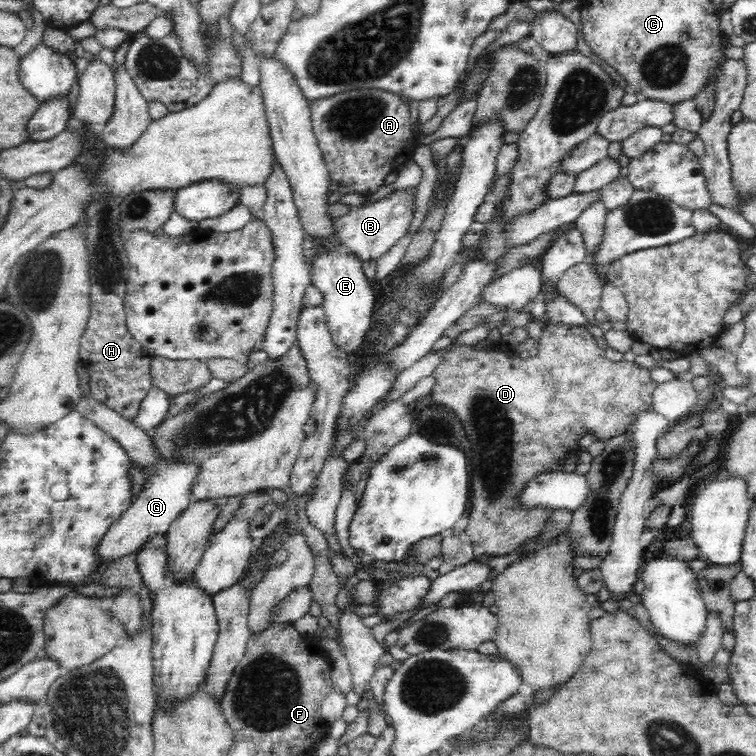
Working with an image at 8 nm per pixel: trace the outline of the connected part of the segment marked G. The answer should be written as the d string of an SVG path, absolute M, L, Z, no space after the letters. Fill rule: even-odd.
M91 394L86 398L81 397L75 408L83 417L89 418L98 428L118 440L120 446L130 457L130 463L135 466L135 472L145 474L143 486L138 490L133 504L125 514L122 514L121 518L118 518L118 521L110 526L98 545L99 559L112 562L118 560L119 557L142 549L149 538L166 536L169 526L173 524L174 520L180 514L184 514L186 508L190 508L192 485L200 474L200 463L166 461L166 458L156 450L154 439L151 438L150 433L138 429L132 421L126 420L103 402L98 402Z

